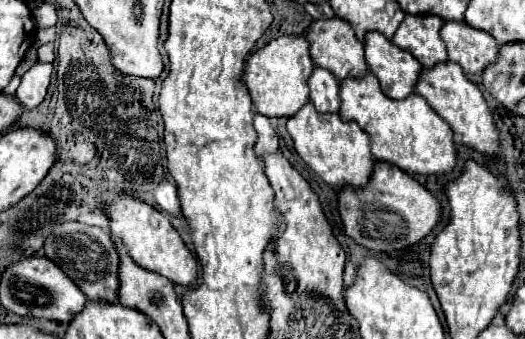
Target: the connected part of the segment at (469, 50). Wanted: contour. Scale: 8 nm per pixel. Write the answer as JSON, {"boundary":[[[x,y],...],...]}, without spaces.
{"boundary":[[[447,21],[441,29],[441,39],[447,47],[447,57],[459,63],[465,73],[481,73],[481,69],[495,63],[499,51],[495,37],[463,21]]]}

